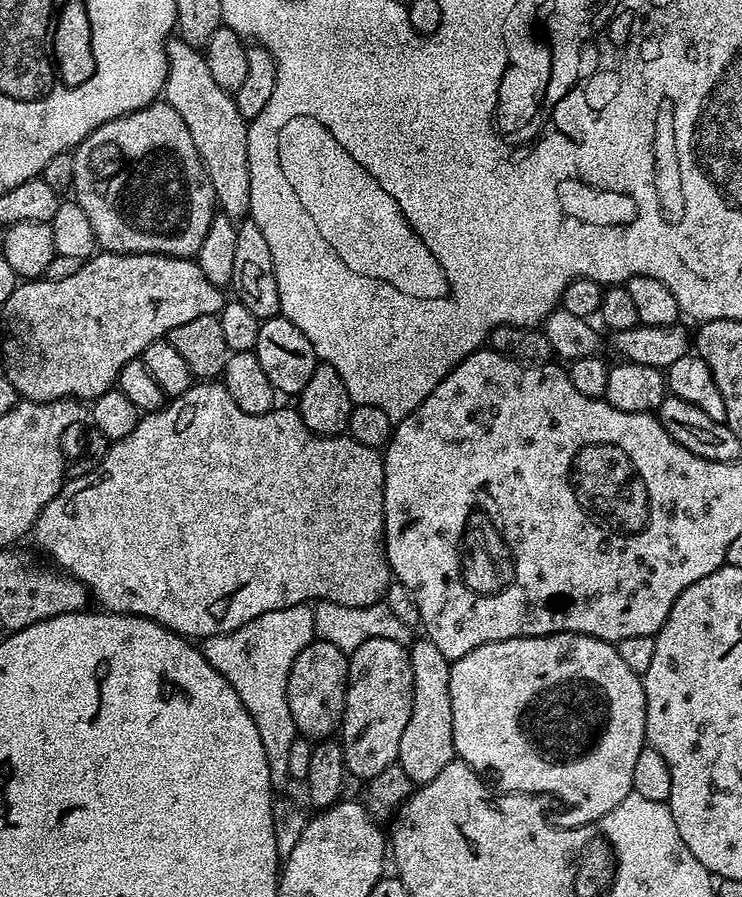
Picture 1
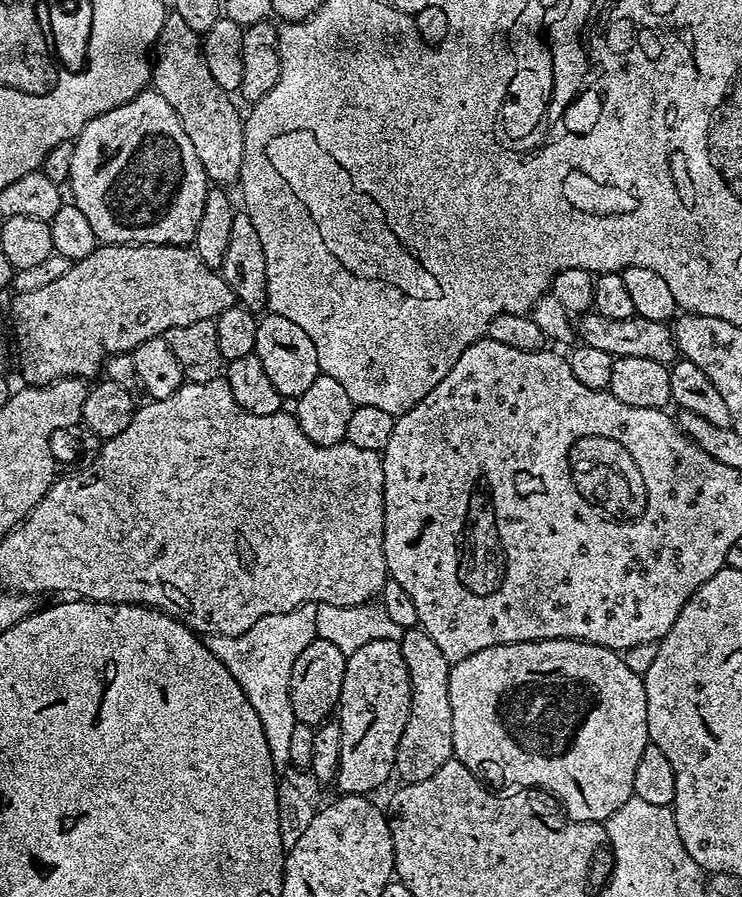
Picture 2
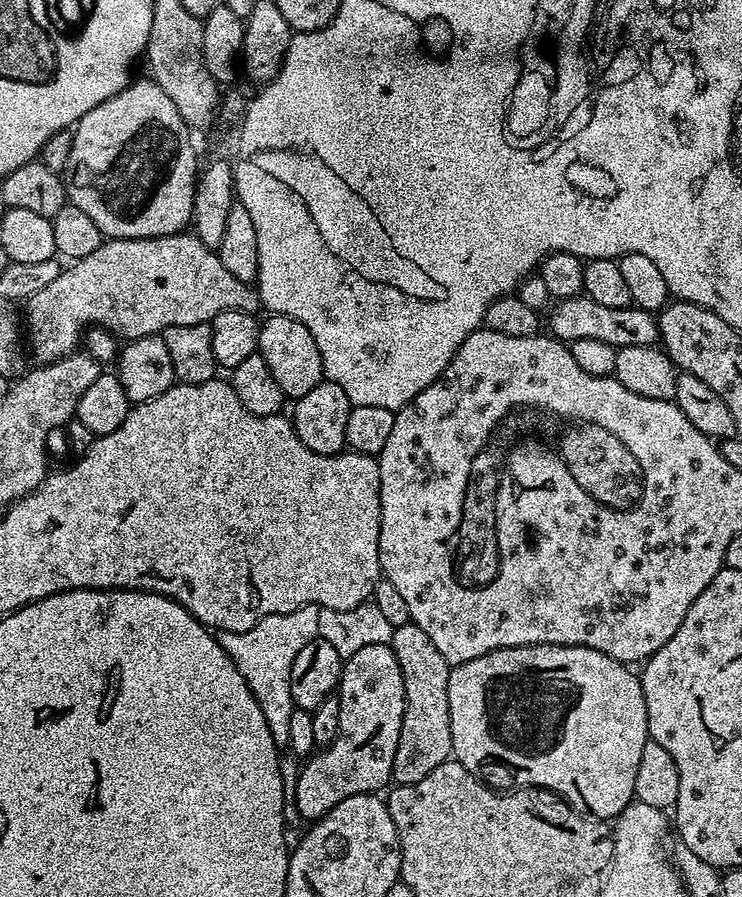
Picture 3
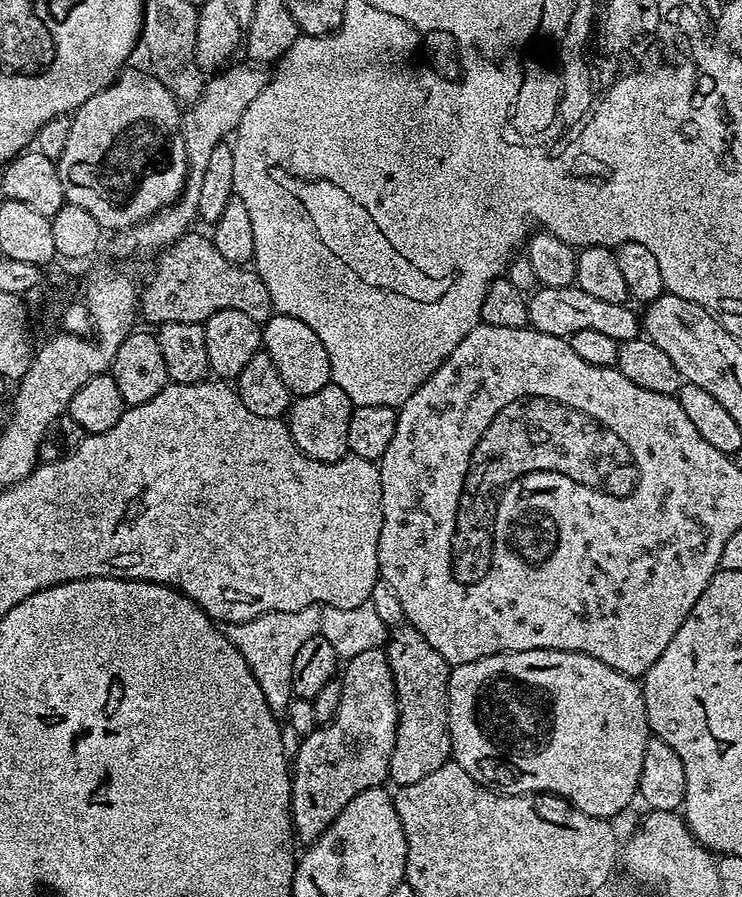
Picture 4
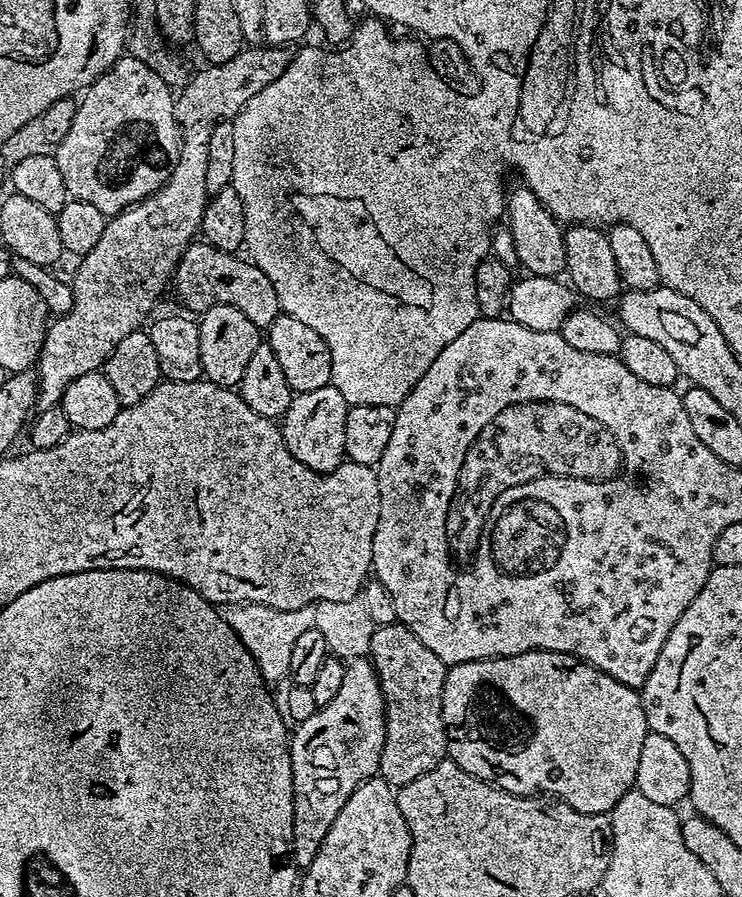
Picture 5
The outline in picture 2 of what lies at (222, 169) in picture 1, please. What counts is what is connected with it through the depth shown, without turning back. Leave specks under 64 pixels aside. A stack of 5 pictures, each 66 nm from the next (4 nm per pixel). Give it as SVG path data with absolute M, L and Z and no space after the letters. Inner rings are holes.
M175 10L169 11L164 18L164 25L158 34L154 45L154 59L150 64L150 84L170 106L174 106L174 114L182 122L186 134L190 134L190 142L198 154L198 162L206 170L209 181L216 186L235 185L240 179L242 170L242 150L244 149L244 121L242 112L236 109L233 97L218 82L214 82L210 69L206 67L206 58L202 47L201 33L190 30L190 26L183 21Z

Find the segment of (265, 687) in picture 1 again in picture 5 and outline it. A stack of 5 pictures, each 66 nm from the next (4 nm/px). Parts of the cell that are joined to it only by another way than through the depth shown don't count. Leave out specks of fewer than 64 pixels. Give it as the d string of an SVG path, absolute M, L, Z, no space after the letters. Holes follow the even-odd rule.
M241 604L227 609L228 625L238 634L238 638L250 650L262 678L270 686L277 686L291 677L291 658L295 642L306 631L315 629L315 604L308 604L298 610L274 610L261 604Z

